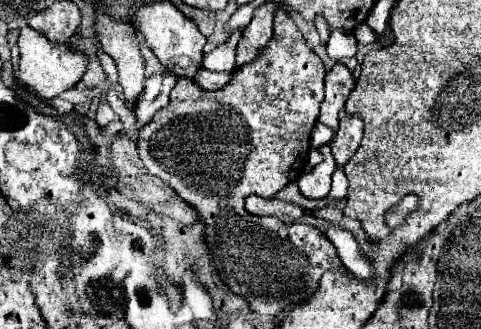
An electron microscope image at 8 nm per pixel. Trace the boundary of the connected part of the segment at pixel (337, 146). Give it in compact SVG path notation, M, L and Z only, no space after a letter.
M343 116L339 124L341 128L335 134L331 146L337 166L345 166L353 152L359 148L359 142L363 138L363 120L359 116Z

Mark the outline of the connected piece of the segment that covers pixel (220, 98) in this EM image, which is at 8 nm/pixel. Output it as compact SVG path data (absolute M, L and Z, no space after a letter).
M283 8L275 10L273 32L275 38L259 58L237 68L231 82L217 92L203 90L193 78L179 78L171 90L169 104L141 128L137 144L145 168L165 180L185 202L197 208L205 222L205 236L207 244L211 244L213 264L215 260L243 260L243 252L259 252L259 244L271 240L271 248L279 248L287 260L295 260L299 272L315 272L315 276L321 276L327 270L343 270L343 266L335 246L317 228L305 223L285 224L273 216L251 216L245 210L247 196L275 196L287 184L295 182L307 166L311 130L317 122L319 104L325 92L323 60L307 46L297 24Z

